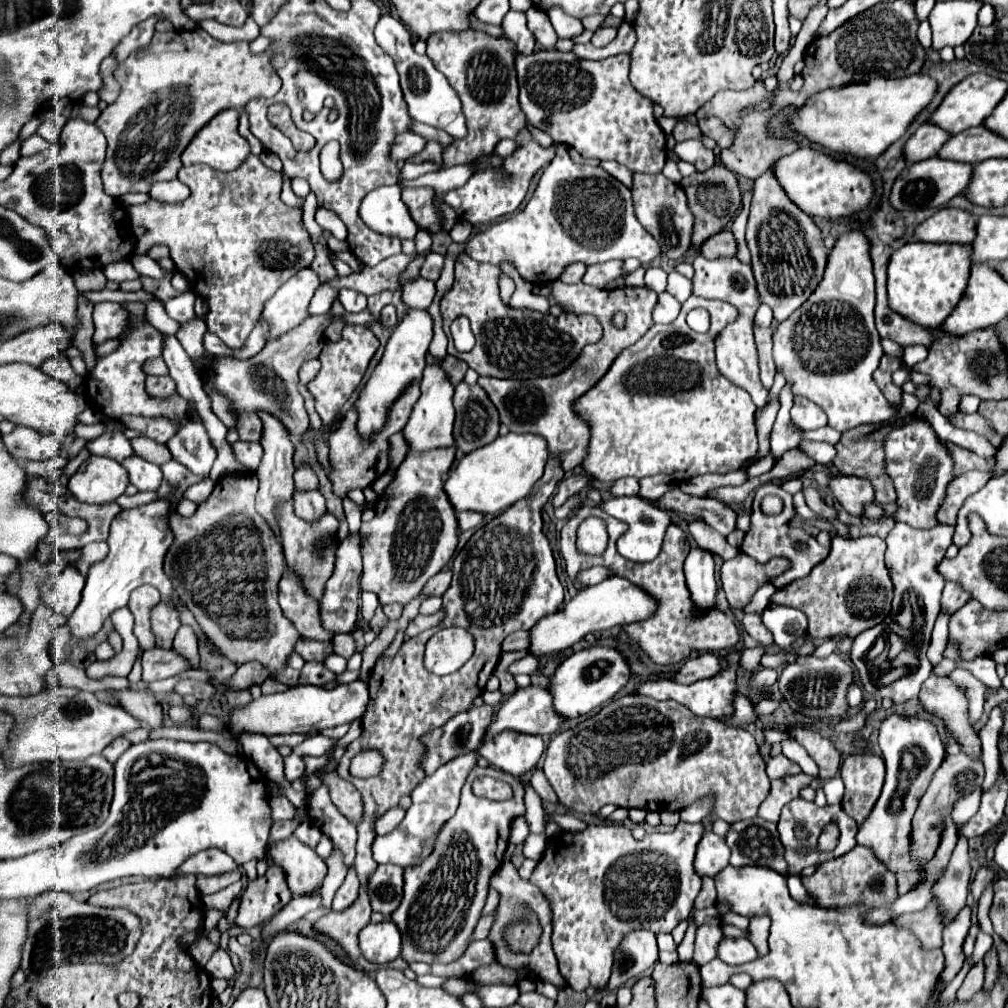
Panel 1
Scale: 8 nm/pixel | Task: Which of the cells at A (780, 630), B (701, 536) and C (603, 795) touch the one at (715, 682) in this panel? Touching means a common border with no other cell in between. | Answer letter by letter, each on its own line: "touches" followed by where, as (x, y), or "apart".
A: apart
B: apart
C: touches (677, 702)

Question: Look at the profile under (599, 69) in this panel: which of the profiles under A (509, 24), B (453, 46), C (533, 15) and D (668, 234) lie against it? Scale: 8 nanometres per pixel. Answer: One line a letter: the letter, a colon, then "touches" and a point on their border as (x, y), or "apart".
A: touches (526, 54)
B: touches (518, 86)
C: touches (546, 47)
D: touches (648, 173)

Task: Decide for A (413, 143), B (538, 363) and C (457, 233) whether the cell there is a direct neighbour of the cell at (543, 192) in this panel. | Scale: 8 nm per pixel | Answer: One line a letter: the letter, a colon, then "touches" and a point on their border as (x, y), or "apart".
A: apart
B: touches (473, 258)
C: touches (470, 236)

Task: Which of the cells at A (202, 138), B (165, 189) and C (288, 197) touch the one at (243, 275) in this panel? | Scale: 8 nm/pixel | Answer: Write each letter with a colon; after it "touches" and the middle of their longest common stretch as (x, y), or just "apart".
A: touches (214, 168)
B: touches (175, 201)
C: touches (282, 200)

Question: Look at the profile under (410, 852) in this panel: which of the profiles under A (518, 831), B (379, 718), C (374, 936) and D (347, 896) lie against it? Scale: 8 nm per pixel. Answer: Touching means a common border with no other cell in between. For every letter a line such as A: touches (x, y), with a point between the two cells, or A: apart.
A: apart
B: touches (371, 851)
C: apart
D: apart

